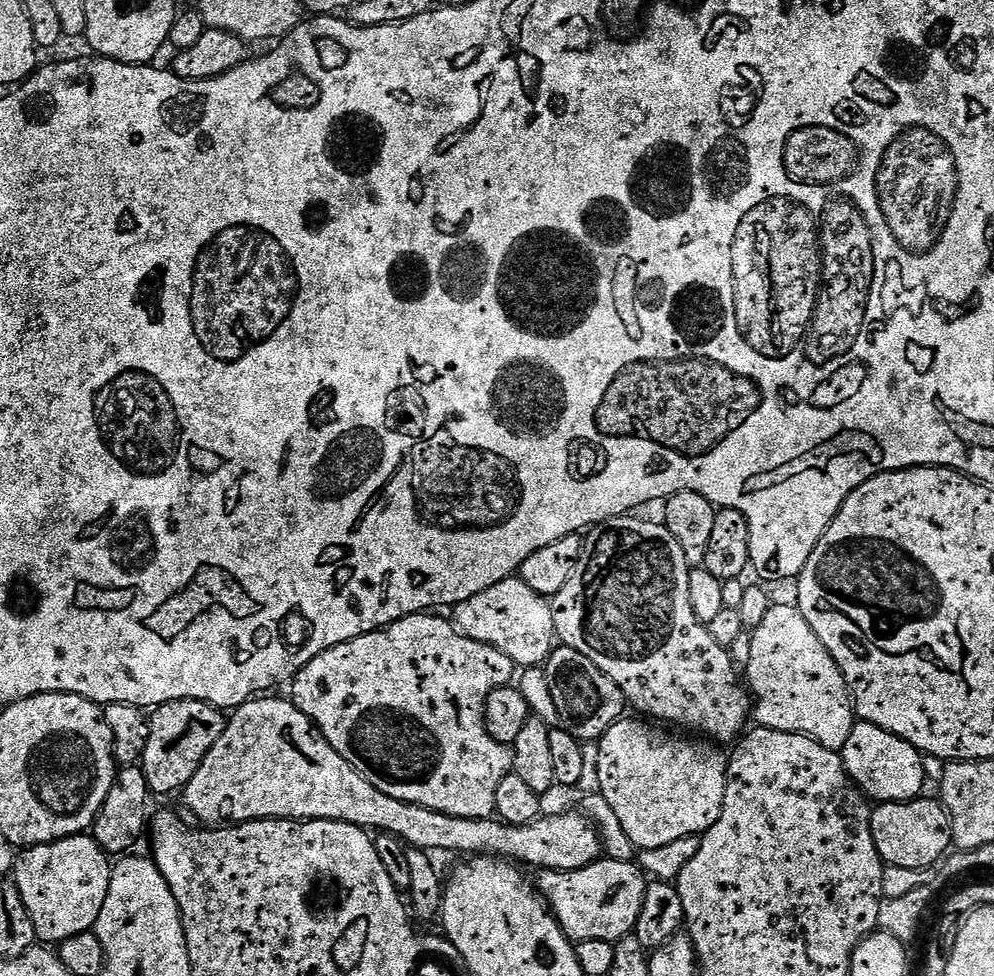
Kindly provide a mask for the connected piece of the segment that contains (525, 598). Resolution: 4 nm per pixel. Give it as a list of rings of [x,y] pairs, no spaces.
[[[519,575],[507,576],[502,582],[490,586],[490,590],[482,590],[482,594],[474,594],[474,598],[455,605],[455,612],[454,623],[462,635],[466,638],[474,638],[474,642],[482,642],[502,650],[502,654],[506,654],[506,658],[510,658],[512,663],[521,669],[536,668],[539,664],[540,667],[547,665],[553,648],[558,644],[549,597],[532,590]]]

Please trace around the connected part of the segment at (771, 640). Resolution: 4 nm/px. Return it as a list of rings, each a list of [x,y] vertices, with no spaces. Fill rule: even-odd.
[[[771,605],[762,622],[751,631],[753,642],[750,660],[746,665],[746,683],[754,697],[755,723],[761,728],[809,736],[822,742],[822,746],[843,753],[846,738],[850,738],[850,730],[858,723],[852,693],[848,690],[842,670],[836,665],[826,646],[822,646],[818,634],[810,630],[810,622],[806,622],[799,607]]]

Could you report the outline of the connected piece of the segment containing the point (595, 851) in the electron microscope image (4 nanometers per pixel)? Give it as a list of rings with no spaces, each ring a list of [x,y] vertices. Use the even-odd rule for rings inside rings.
[[[253,698],[248,700],[227,717],[222,738],[218,738],[218,742],[214,742],[214,746],[206,754],[206,758],[202,758],[202,762],[198,766],[194,778],[190,778],[190,782],[182,789],[184,804],[190,811],[196,812],[197,818],[200,819],[197,821],[207,822],[209,825],[216,826],[221,822],[244,824],[247,820],[344,820],[347,824],[353,824],[365,830],[373,830],[372,828],[376,828],[375,831],[377,833],[388,833],[392,836],[396,836],[397,839],[403,840],[405,845],[418,848],[429,854],[436,854],[436,852],[468,852],[464,854],[467,854],[469,857],[486,855],[498,856],[501,858],[511,858],[513,861],[521,862],[526,866],[529,866],[528,864],[533,864],[536,870],[569,872],[570,870],[584,868],[586,865],[593,864],[594,861],[601,859],[602,845],[600,831],[596,824],[580,810],[575,810],[575,812],[564,812],[561,816],[548,816],[548,814],[544,814],[541,815],[539,820],[535,820],[533,824],[514,826],[513,824],[505,824],[504,821],[499,818],[489,818],[486,820],[458,818],[450,814],[442,814],[438,810],[430,810],[426,806],[418,806],[410,802],[402,802],[398,798],[390,798],[390,794],[382,794],[382,790],[378,790],[378,786],[371,784],[357,768],[352,768],[350,762],[346,762],[346,758],[342,758],[342,754],[338,754],[338,750],[334,750],[334,746],[330,746],[330,742],[323,736],[320,729],[313,724],[311,718],[306,714],[302,714],[302,710],[298,710],[291,699],[268,699],[272,698]]]

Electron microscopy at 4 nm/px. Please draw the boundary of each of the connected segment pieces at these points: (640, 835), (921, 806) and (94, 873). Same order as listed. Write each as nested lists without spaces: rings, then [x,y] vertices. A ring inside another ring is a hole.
[[[622,718],[614,726],[610,726],[608,733],[598,741],[598,792],[610,802],[611,808],[618,814],[622,829],[629,836],[634,848],[643,850],[667,846],[670,842],[678,842],[678,838],[700,836],[708,832],[722,814],[728,785],[728,756],[720,753],[715,743],[705,742],[700,738],[683,740],[680,736],[663,732],[668,730],[647,719],[628,719]]]
[[[939,799],[903,800],[893,804],[877,803],[872,810],[874,846],[885,865],[928,868],[939,865],[953,847],[952,823]]]
[[[88,834],[67,836],[49,844],[25,848],[19,853],[14,879],[22,894],[22,902],[26,902],[26,910],[30,910],[30,922],[34,922],[36,935],[45,945],[59,946],[66,938],[74,938],[74,934],[91,932],[97,927],[95,924],[104,912],[104,903],[109,903],[110,900],[108,891],[113,867],[108,853],[104,852],[102,846],[98,846],[98,842]]]

